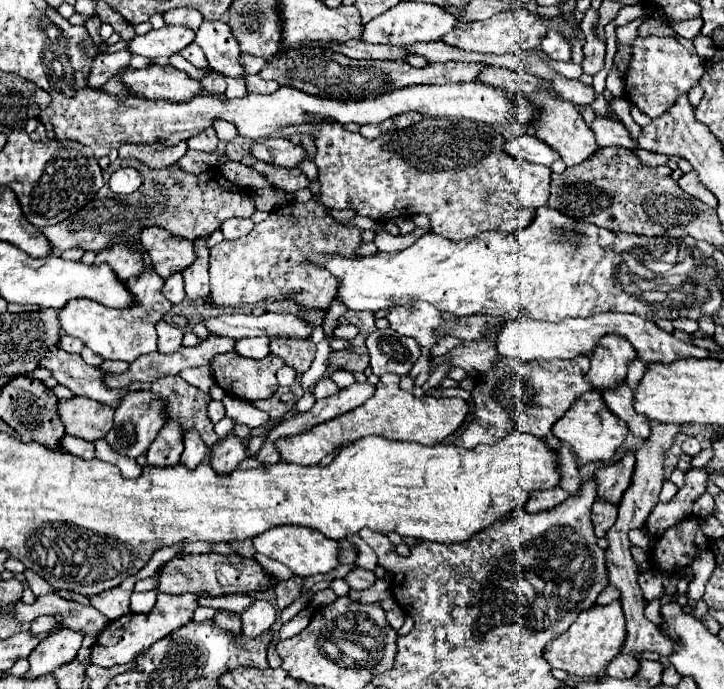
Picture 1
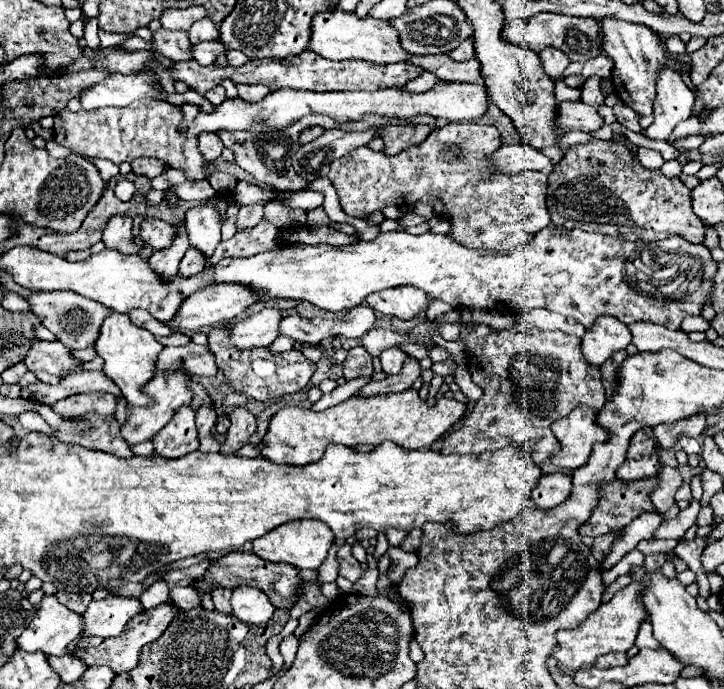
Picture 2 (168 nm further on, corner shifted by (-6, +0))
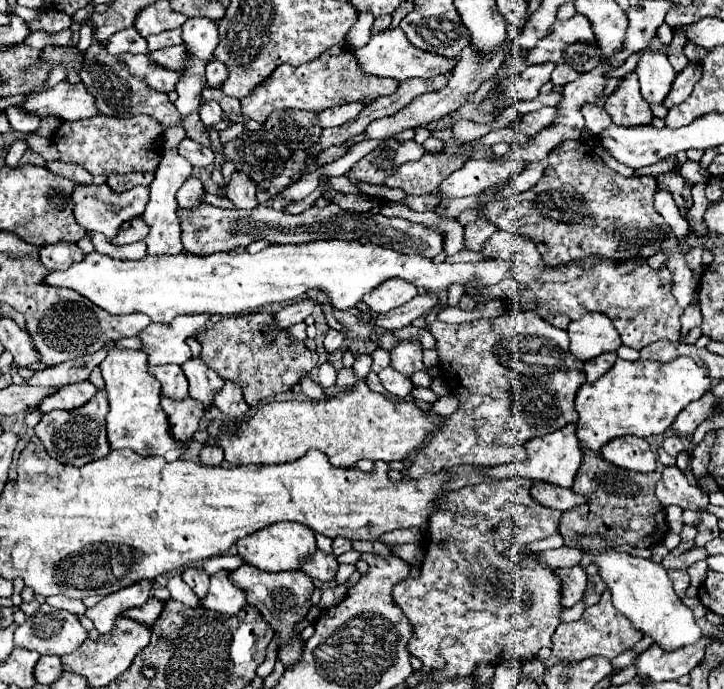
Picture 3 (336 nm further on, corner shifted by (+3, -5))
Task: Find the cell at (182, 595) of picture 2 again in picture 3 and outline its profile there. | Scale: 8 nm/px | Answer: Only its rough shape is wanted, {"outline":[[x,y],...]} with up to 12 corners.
{"outline":[[149,599],[143,607],[129,609],[123,617],[153,625],[163,611],[163,601]]}

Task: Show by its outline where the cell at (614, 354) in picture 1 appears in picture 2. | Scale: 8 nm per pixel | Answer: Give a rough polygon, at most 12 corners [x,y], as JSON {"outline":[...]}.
{"outline":[[600,316],[582,336],[590,364],[602,366],[626,350],[632,334],[612,316]]}

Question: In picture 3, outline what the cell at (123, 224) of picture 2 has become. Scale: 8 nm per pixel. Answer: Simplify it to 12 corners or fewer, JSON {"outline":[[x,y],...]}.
{"outline":[[79,185],[75,219],[113,241],[121,225],[143,213],[147,187],[115,193]]}

